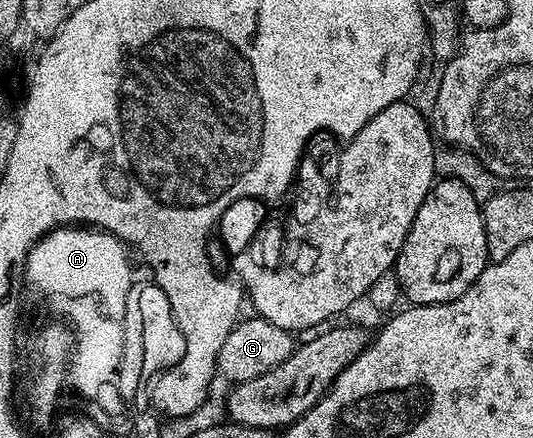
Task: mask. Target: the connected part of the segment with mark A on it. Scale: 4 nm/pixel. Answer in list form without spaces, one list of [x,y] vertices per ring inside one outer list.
[[[80,225],[57,227],[32,246],[30,281],[39,291],[66,292],[66,281],[84,281],[84,291],[100,291],[104,299],[127,299],[134,282],[125,244],[114,235]]]

